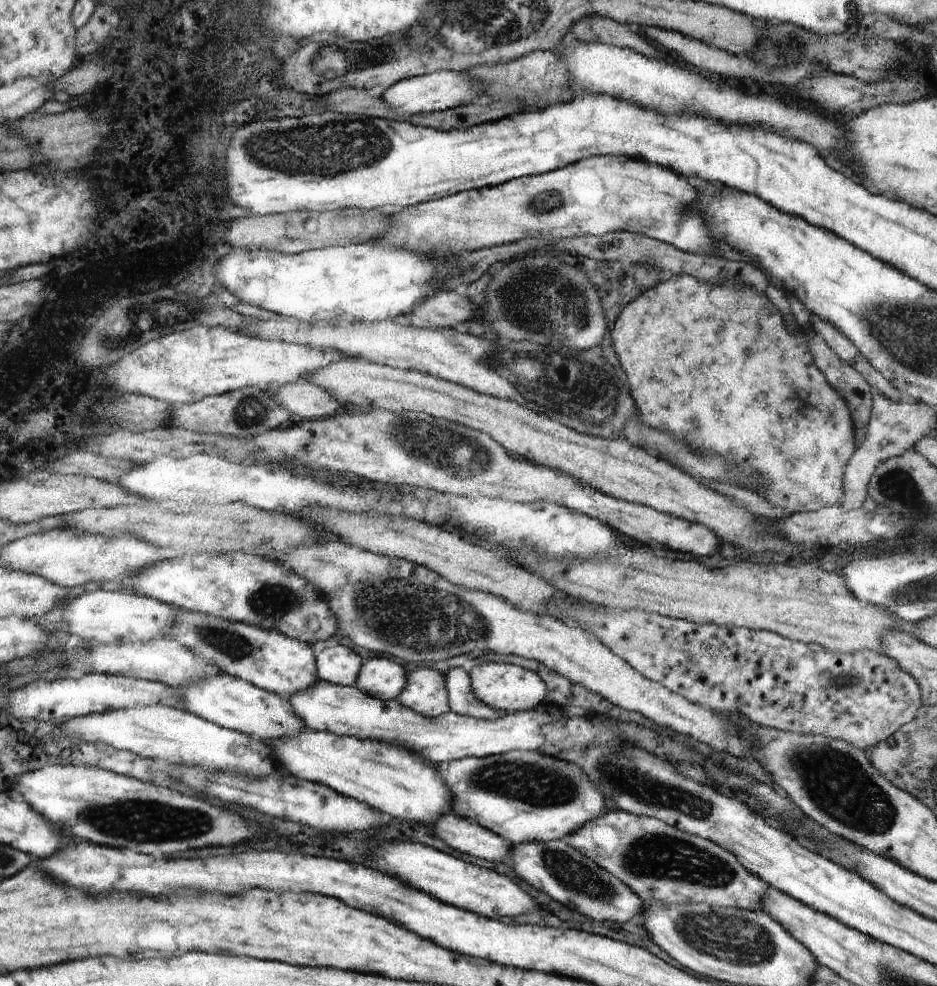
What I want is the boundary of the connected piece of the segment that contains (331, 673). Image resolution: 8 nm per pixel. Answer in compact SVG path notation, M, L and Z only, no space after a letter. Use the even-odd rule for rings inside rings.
M349 645L326 646L317 657L317 677L328 683L356 687L362 658Z

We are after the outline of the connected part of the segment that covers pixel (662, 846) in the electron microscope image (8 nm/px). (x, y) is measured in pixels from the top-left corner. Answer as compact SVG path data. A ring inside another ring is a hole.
M616 809L598 816L598 820L590 820L590 824L586 824L578 832L562 840L568 842L578 852L584 853L585 857L608 870L610 874L614 874L624 884L629 885L645 905L706 904L712 908L736 908L748 912L764 910L762 900L769 886L756 874L749 872L729 849L722 848L712 840L681 832L660 820Z

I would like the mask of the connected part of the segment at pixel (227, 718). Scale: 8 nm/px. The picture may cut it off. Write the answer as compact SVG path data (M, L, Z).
M223 671L210 680L202 680L200 684L172 686L172 688L176 688L184 696L188 704L188 712L220 724L224 728L245 733L254 740L270 742L276 738L278 740L290 738L290 736L298 736L306 729L304 722L292 712L292 706L285 696L278 696L276 693L257 688L256 685Z

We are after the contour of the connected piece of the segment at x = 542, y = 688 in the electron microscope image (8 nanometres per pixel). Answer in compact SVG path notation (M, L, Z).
M480 663L469 670L470 688L478 700L504 713L520 712L538 707L548 695L546 684L536 672L507 663Z

